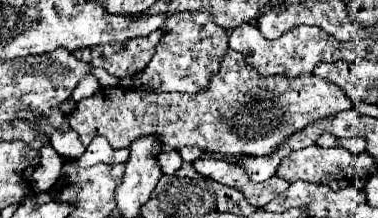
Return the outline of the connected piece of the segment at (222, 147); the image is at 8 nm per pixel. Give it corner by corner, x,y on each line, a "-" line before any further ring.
229,49
221,61
221,71
209,79
209,85
199,93
167,93
167,91
147,91
145,87
109,87
91,95
89,99
81,99
77,109
69,115
71,129
79,133
81,143
87,147
93,137
103,135
113,149
125,149
137,135
157,135
167,147
199,147
205,155
215,157
241,157
241,155
273,155
283,141
287,141
293,133
303,131
305,127
333,117
339,111
351,109
353,101
343,93
341,87
315,77
315,75
269,75
263,77
255,67
245,63
245,57
239,51

